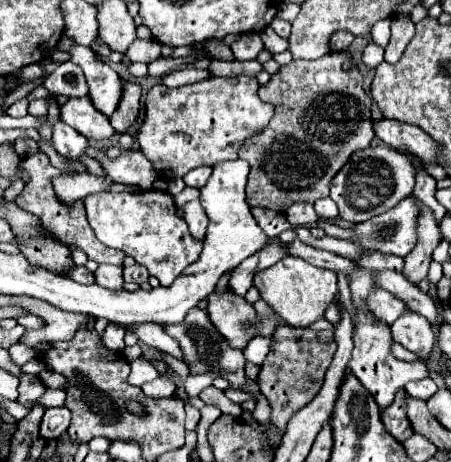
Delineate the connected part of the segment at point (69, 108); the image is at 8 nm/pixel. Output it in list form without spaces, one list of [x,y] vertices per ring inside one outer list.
[[[88,97],[68,99],[60,107],[60,119],[74,127],[78,133],[82,133],[86,139],[102,141],[110,139],[116,133],[114,127],[110,125],[110,119],[104,113],[96,111]]]

